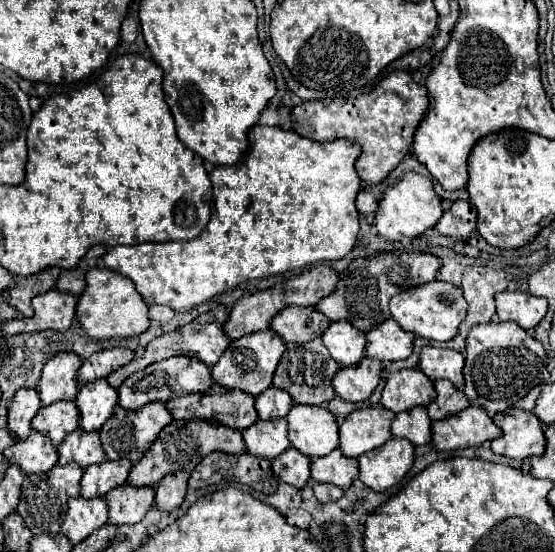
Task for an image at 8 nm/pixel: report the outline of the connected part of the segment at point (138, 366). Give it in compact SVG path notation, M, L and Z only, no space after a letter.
M215 304L209 312L201 314L201 316L195 318L191 324L187 324L187 326L175 330L175 332L163 334L163 336L159 336L159 338L155 338L155 340L151 340L151 342L145 346L145 350L143 350L143 354L141 354L139 358L133 358L129 364L121 366L117 372L113 372L113 374L107 378L109 384L111 384L113 388L119 388L121 382L123 382L125 378L129 378L133 372L143 370L143 368L147 368L147 366L153 364L153 362L167 360L167 358L171 358L171 356L191 356L191 358L201 360L201 362L207 364L207 366L213 366L213 364L219 360L219 356L225 352L227 344L229 344L229 338L227 338L225 332L223 332L223 324L225 324L225 320L227 320L227 314L229 314L229 310L227 310L225 306Z

